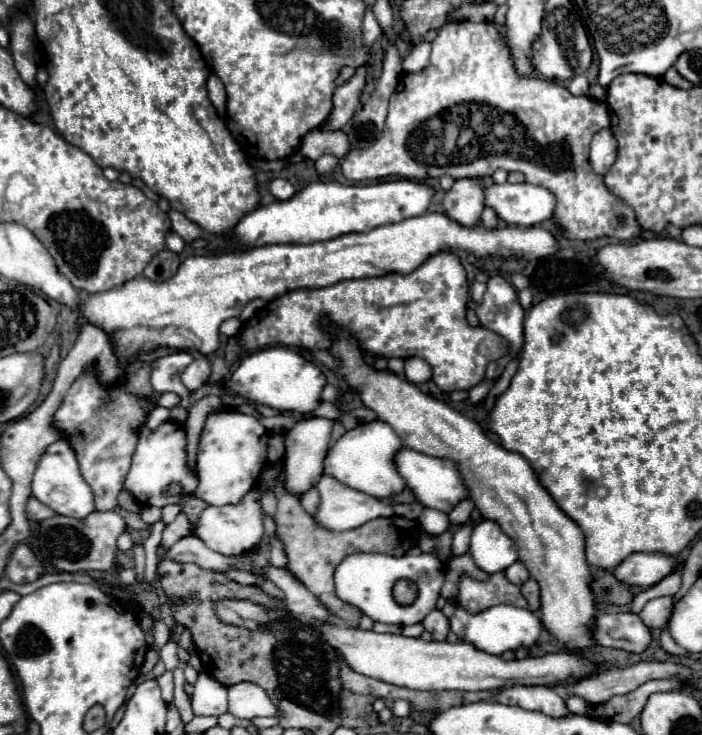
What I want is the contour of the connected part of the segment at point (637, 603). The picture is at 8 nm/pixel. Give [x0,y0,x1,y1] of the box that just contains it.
[631,571,681,613]

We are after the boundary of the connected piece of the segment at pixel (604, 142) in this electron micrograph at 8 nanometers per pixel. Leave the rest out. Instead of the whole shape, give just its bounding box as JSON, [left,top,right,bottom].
[589,129,617,175]

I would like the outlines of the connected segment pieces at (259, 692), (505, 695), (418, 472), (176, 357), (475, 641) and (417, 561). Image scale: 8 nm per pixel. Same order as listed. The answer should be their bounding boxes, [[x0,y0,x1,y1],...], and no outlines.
[[229,683,277,719],[493,687,569,717],[395,447,467,513],[149,351,195,397],[449,605,541,655],[335,553,445,625]]

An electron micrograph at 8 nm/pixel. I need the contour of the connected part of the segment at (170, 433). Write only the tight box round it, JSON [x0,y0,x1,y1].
[125,421,197,507]

